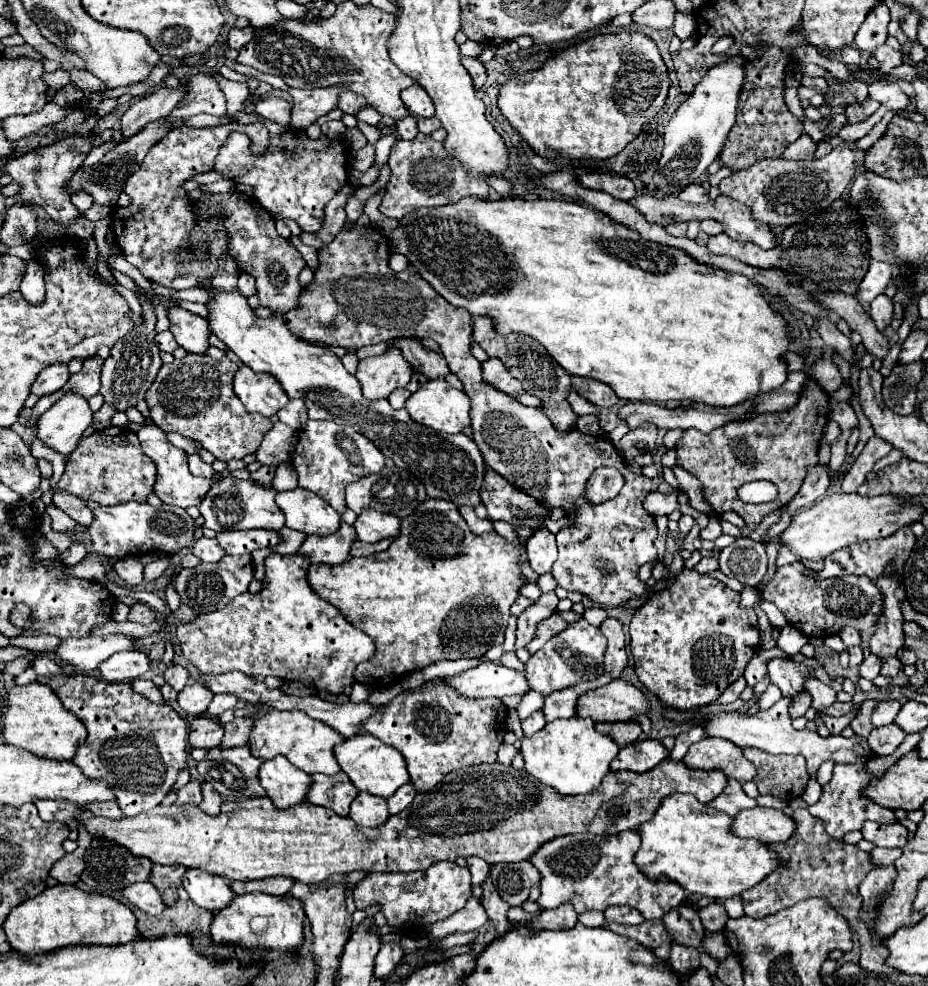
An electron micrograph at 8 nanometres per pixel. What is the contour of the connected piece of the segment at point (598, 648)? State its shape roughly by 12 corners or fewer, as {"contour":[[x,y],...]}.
{"contour":[[584,618],[526,662],[548,696],[604,672],[604,634]]}

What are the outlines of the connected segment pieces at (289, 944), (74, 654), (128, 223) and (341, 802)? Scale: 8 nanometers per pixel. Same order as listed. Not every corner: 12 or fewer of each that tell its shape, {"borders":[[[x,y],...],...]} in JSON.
{"borders":[[[292,894],[236,896],[216,912],[214,944],[300,950],[304,910]],[[124,634],[62,638],[52,658],[84,674],[114,652],[136,650]],[[238,124],[174,128],[112,208],[122,256],[172,290],[210,288],[224,216],[186,180],[212,170]],[[344,772],[312,774],[308,802],[348,816],[358,796]]]}

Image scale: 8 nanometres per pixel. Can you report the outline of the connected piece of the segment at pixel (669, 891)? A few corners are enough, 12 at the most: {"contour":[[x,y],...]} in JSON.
{"contour":[[636,830],[568,834],[530,860],[538,906],[662,918],[688,894],[642,874]]}

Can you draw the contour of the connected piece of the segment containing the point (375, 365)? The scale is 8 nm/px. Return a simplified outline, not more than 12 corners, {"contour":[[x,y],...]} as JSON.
{"contour":[[392,346],[360,360],[356,378],[368,400],[406,388],[412,364]]}

